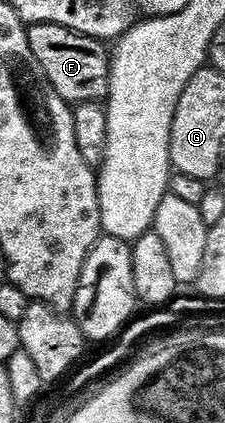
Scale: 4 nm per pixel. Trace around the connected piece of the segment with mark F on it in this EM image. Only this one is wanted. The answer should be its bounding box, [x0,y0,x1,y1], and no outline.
[26,23,111,102]

